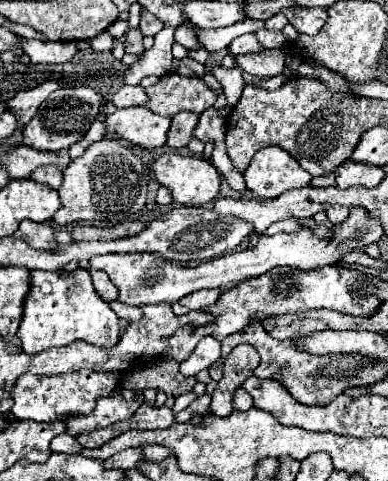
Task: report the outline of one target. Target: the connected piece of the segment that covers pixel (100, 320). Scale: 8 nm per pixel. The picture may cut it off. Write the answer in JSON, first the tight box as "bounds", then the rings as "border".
{"bounds":[16,269,120,355],"border":[[[86,269],[68,271],[30,271],[30,291],[24,301],[22,323],[16,333],[22,349],[28,355],[40,353],[50,347],[68,345],[76,339],[98,347],[112,347],[118,343],[120,327],[116,313],[94,291],[90,273]]]}

